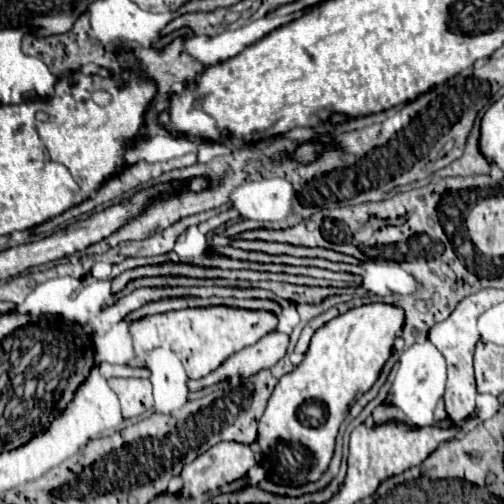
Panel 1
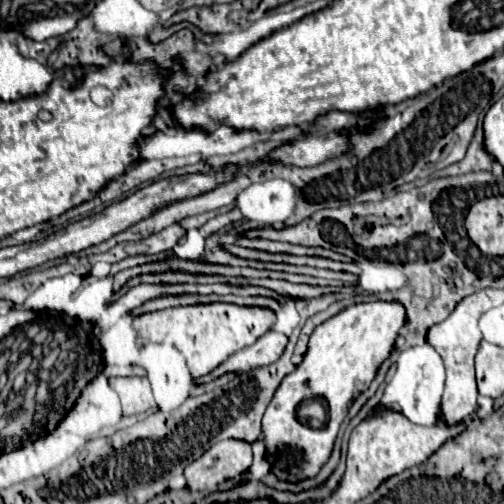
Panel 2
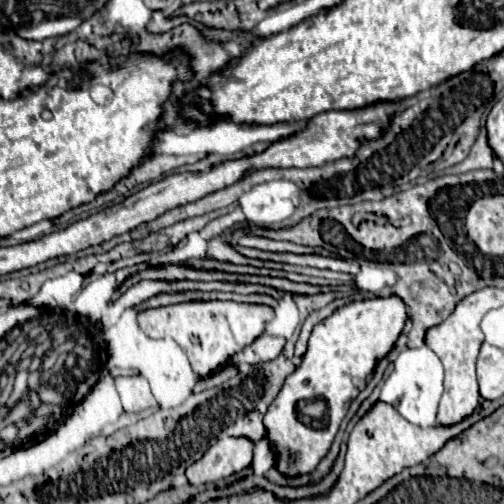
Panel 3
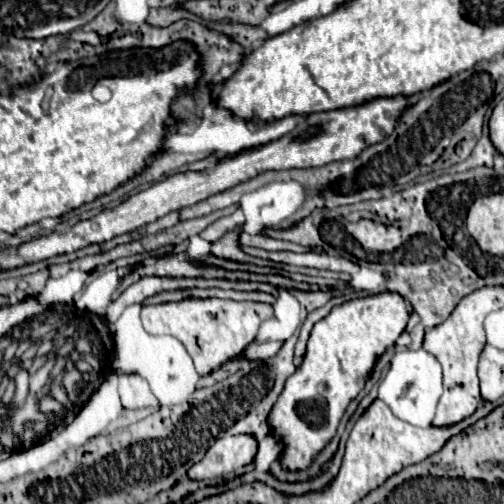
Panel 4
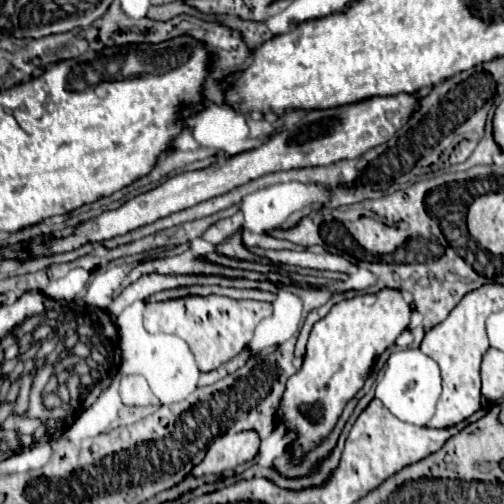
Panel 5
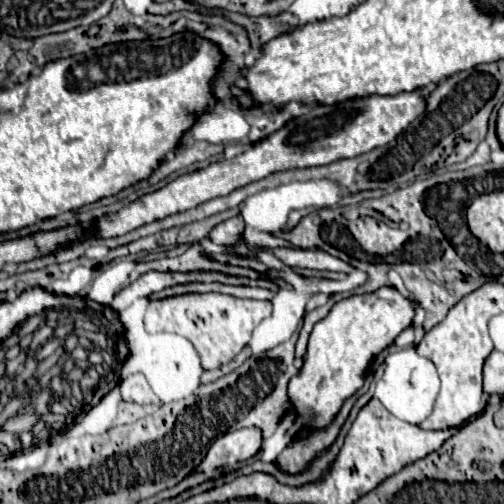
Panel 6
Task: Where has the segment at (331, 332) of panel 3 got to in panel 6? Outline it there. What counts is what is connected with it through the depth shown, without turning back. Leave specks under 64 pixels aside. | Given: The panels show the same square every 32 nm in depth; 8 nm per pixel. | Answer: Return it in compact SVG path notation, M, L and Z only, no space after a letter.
M390 286L344 298L332 306L328 316L322 318L310 334L302 370L288 382L288 414L300 420L300 432L314 434L334 422L342 404L362 388L374 356L388 348L396 336L410 326L412 318L412 304Z

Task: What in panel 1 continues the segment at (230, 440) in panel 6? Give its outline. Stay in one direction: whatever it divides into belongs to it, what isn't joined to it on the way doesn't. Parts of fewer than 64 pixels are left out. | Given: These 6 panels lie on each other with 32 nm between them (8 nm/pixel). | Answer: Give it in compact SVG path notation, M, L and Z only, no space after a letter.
M220 442L216 446L212 446L208 452L200 454L194 462L186 464L184 470L180 472L182 478L182 488L180 488L180 496L182 498L194 498L206 492L216 492L226 484L232 484L234 480L242 478L248 474L248 470L254 466L254 454L250 450L248 444L236 444L236 442Z

